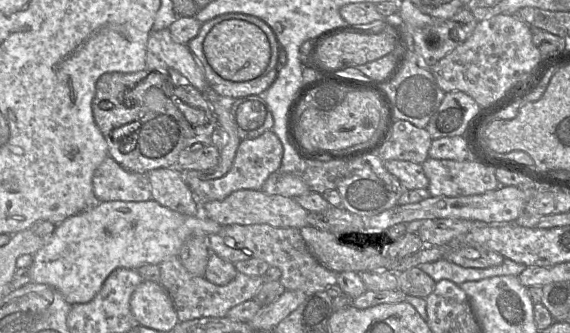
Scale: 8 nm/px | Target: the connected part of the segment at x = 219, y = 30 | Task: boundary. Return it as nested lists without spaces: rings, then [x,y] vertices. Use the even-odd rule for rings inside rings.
[[[240,19],[216,24],[204,38],[203,52],[214,72],[230,82],[246,82],[261,76],[271,57],[266,34],[258,26]]]

